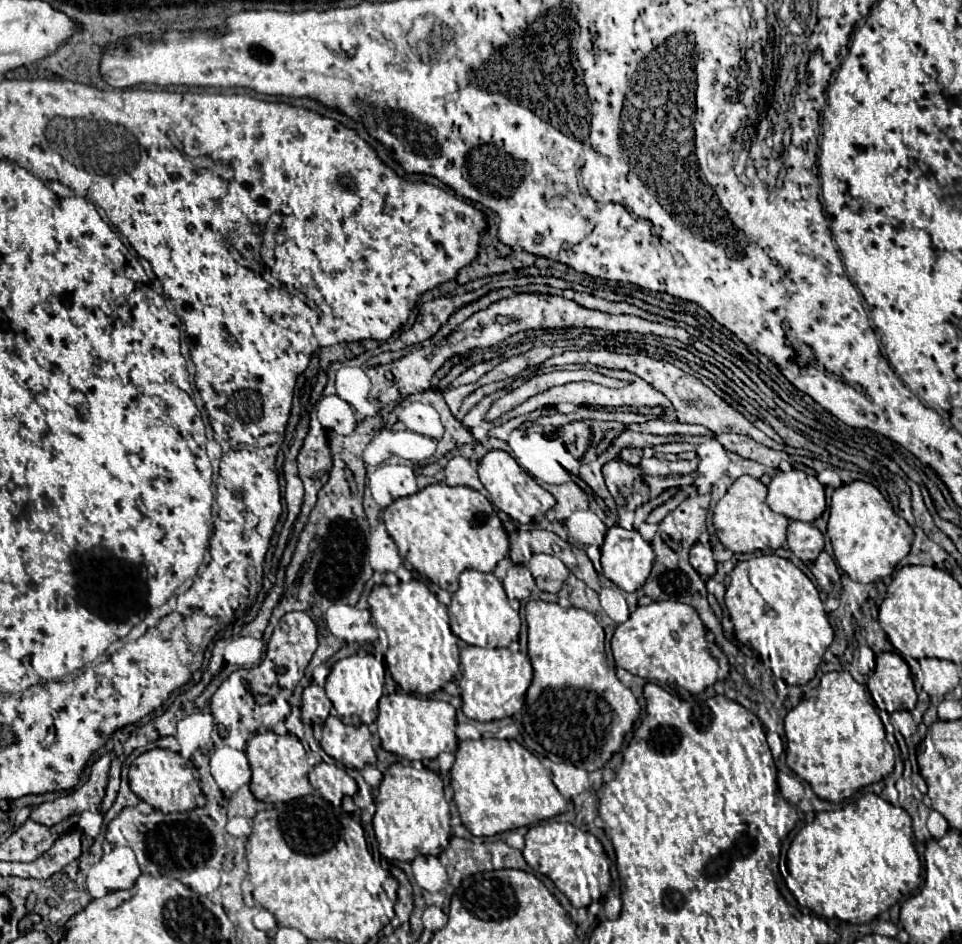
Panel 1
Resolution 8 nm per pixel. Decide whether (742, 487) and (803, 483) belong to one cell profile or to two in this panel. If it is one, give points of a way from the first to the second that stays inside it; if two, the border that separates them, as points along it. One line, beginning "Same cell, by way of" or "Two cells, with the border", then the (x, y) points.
Two cells, with the border (768, 486), (766, 501), (769, 508), (773, 512), (787, 516), (792, 521)

